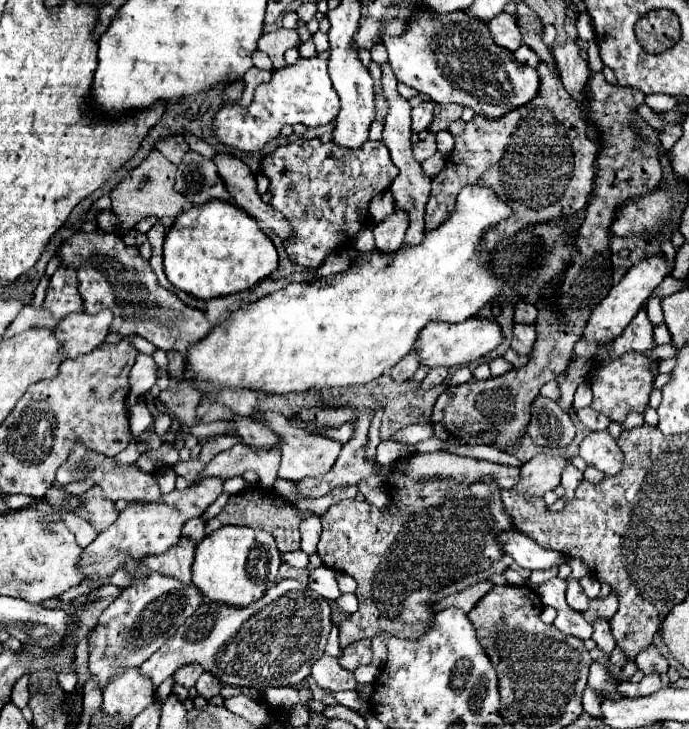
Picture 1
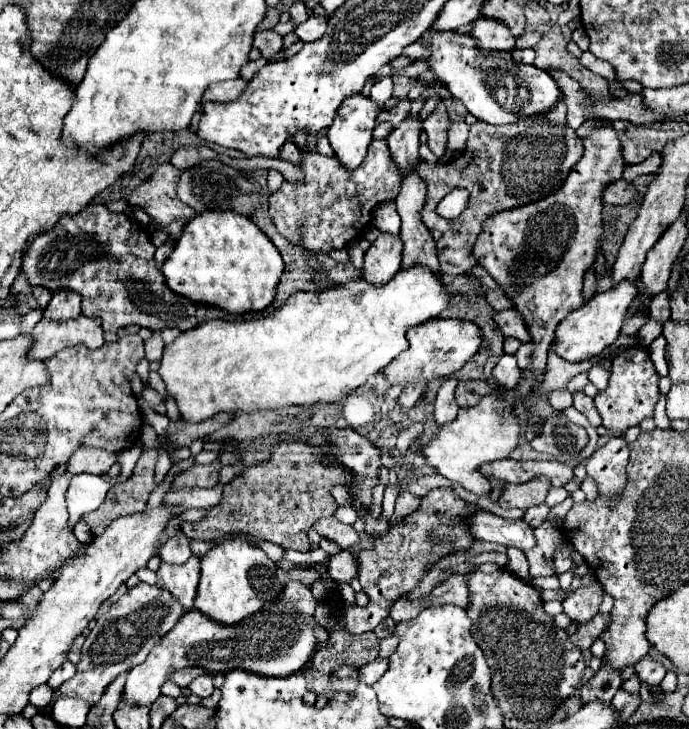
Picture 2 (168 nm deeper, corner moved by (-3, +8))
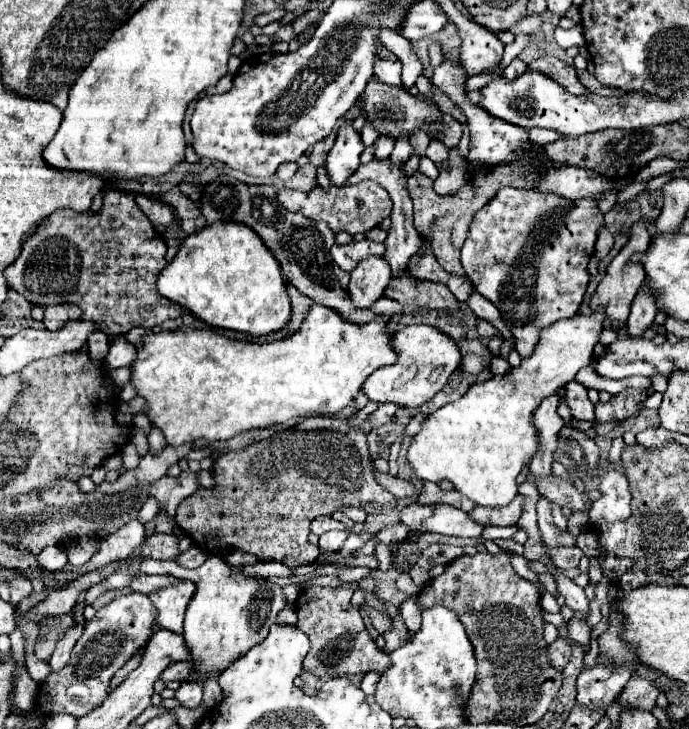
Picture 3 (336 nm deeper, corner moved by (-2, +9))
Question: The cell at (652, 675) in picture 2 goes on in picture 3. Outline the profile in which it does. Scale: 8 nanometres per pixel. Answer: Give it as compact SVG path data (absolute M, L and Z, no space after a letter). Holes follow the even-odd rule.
M632 676L620 694L620 702L622 702L622 708L632 706L632 708L652 710L656 706L658 694L660 694L660 690L654 682L650 682L648 678L642 678L642 676Z

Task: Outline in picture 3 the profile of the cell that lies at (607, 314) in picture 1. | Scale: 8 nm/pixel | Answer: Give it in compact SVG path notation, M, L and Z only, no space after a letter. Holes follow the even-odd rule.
M596 308L592 314L576 314L574 318L564 318L554 322L554 326L548 326L540 334L540 342L534 348L534 354L518 368L512 368L508 376L500 378L494 376L486 382L474 384L466 396L458 398L456 402L450 402L430 414L422 426L422 430L414 436L410 448L408 448L408 460L414 468L416 478L428 480L428 482L440 482L448 480L454 484L458 492L468 496L472 502L480 506L506 506L516 494L516 478L526 462L536 452L536 430L532 426L532 412L538 408L540 400L546 396L552 396L558 388L564 388L570 380L574 380L576 372L584 366L592 364L592 350L600 342L600 334L604 330L606 310Z

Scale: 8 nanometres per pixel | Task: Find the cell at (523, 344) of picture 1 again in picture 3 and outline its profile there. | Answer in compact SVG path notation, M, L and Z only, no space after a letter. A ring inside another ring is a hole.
M474 292L474 294L468 298L468 304L470 304L470 308L474 310L474 314L478 314L478 318L488 320L492 326L496 326L496 328L498 328L498 332L504 336L504 340L514 342L514 336L512 336L512 334L510 334L510 330L504 326L504 322L502 322L502 316L500 316L498 308L496 308L490 300L486 300L486 298L482 298L482 294Z

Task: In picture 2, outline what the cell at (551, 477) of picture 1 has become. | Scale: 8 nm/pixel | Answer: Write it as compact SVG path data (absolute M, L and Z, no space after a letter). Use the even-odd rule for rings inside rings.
M537 477L537 479L531 479L527 483L521 483L521 485L507 485L503 495L499 497L499 505L503 509L511 509L511 507L529 509L529 507L535 507L535 505L543 503L549 487L551 485L547 483L545 477Z

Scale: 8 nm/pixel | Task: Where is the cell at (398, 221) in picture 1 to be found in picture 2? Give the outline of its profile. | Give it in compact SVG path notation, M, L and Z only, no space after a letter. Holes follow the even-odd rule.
M381 233L365 253L361 277L371 285L387 283L401 267L401 247L403 243L397 235Z

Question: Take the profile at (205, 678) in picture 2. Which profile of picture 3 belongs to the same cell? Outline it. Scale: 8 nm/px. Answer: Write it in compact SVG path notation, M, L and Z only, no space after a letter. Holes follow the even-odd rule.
M182 682L176 690L176 698L182 702L182 706L196 708L202 704L202 686L198 682Z

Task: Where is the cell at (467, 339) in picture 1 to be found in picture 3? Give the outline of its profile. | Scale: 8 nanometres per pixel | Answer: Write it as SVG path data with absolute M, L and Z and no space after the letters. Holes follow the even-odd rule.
M412 324L400 328L392 344L398 350L398 362L392 366L382 366L376 372L372 372L362 386L368 398L380 404L396 402L400 406L422 406L426 400L430 400L436 392L444 388L448 376L462 362L462 354L454 338L428 324Z

